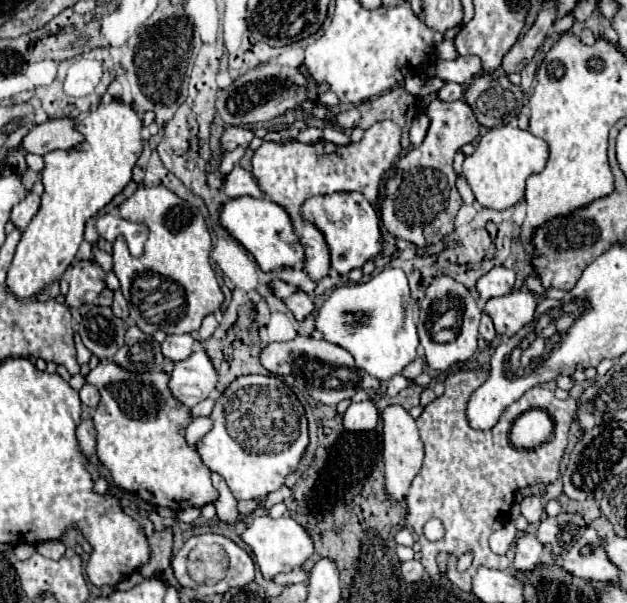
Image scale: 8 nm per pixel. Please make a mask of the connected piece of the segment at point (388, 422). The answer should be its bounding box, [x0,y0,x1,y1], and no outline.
[382,405,424,501]

